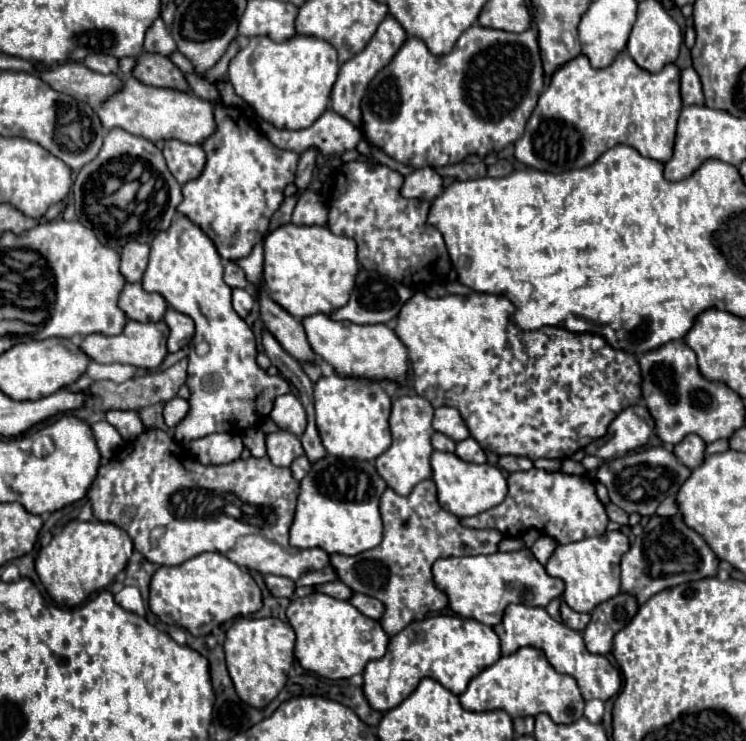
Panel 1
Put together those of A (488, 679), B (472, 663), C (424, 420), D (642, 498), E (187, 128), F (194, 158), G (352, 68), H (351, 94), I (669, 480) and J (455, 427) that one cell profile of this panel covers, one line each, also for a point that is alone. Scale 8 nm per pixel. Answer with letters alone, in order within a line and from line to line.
A
B
C
D I
E
F
G H
J

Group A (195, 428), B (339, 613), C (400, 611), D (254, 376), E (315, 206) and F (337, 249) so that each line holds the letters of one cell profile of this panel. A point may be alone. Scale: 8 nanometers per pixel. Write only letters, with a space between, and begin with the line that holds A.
A D
B
C
E
F

